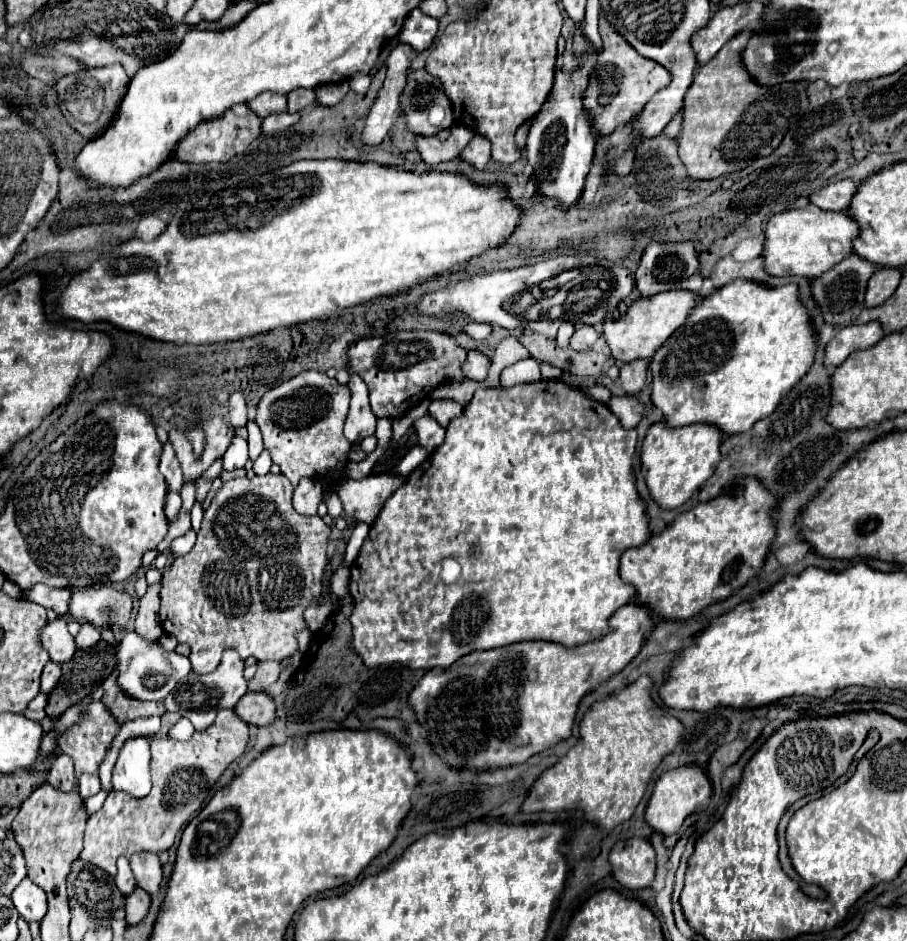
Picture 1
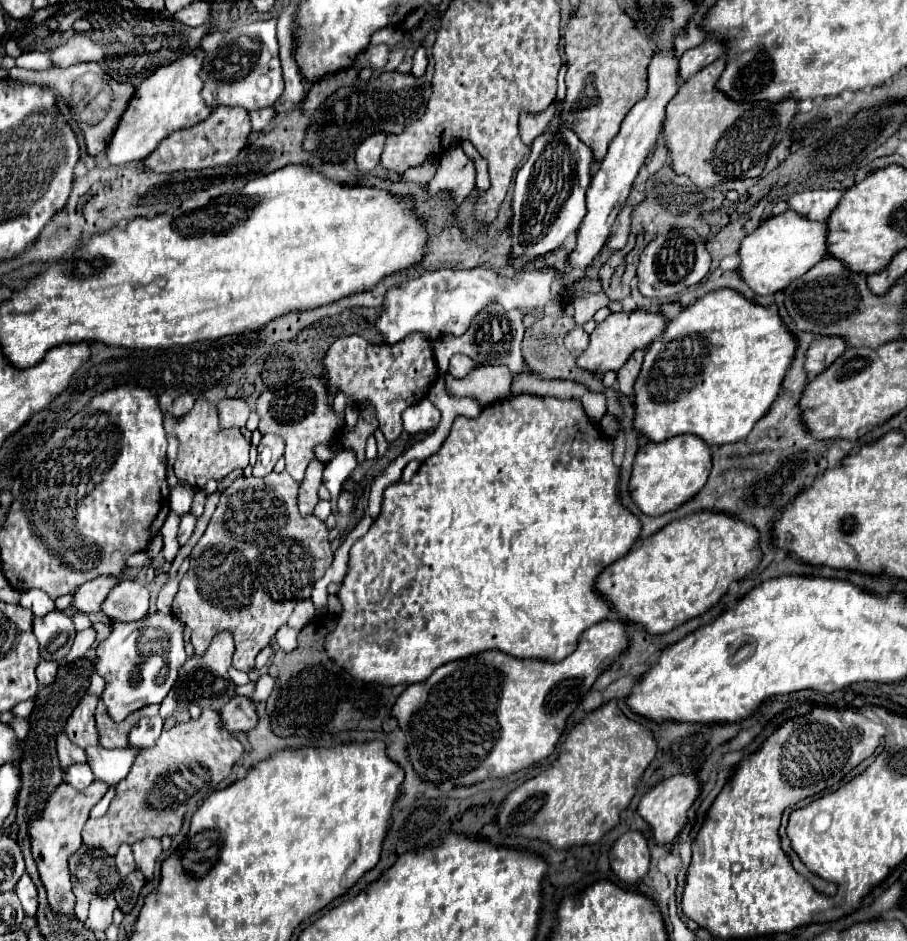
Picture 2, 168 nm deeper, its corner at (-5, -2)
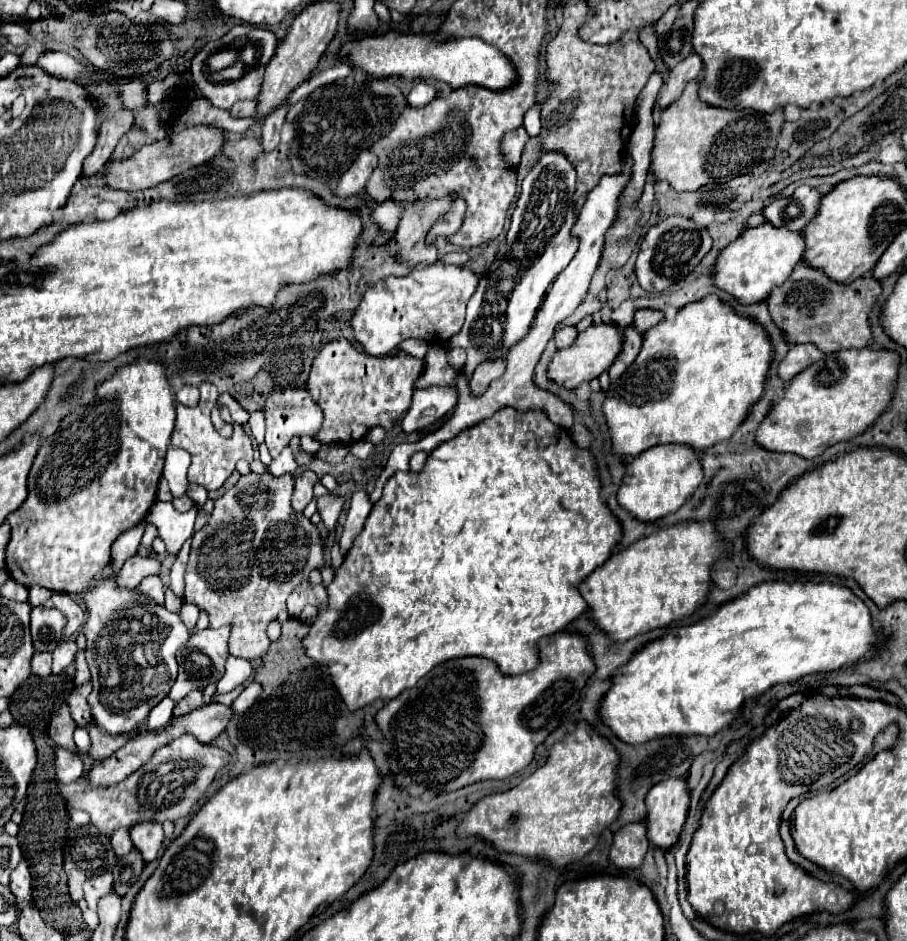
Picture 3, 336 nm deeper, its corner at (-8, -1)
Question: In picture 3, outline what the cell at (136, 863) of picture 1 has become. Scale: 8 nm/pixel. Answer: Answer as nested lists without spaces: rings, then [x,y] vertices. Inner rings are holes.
[[[138,823],[138,827],[130,831],[130,837],[134,847],[142,853],[144,863],[150,863],[158,857],[158,851],[164,841],[164,831],[160,823]]]

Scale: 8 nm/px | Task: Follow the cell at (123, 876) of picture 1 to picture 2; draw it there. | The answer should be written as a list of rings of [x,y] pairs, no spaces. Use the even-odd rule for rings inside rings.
[[[129,844],[119,846],[119,850],[115,854],[115,864],[117,864],[117,870],[121,876],[127,876],[129,872],[135,870],[135,860],[133,860],[133,852],[131,852]]]

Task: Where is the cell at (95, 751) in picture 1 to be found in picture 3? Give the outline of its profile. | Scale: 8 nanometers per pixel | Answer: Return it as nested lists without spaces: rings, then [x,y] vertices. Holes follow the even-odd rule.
[[[82,685],[76,687],[68,699],[68,707],[70,707],[70,715],[76,721],[78,727],[88,727],[92,721],[92,713],[90,713],[90,705],[88,705],[88,695],[92,693],[92,685]]]

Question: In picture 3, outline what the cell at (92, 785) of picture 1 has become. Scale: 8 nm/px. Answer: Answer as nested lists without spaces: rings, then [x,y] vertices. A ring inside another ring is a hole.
[[[56,749],[56,777],[60,783],[74,783],[84,775],[82,759],[66,749]]]

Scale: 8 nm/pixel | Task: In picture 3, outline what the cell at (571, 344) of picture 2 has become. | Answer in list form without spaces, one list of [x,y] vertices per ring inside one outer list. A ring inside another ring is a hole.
[[[562,327],[560,331],[556,331],[554,339],[556,339],[556,345],[558,349],[564,349],[564,347],[570,347],[578,337],[578,331],[576,327]]]

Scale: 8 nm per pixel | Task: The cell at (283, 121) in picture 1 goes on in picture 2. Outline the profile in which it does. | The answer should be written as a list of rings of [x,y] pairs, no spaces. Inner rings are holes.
[[[261,108],[261,110],[255,110],[255,112],[249,112],[253,130],[263,130],[265,126],[269,126],[269,122],[273,120],[273,116],[275,116],[273,108]]]

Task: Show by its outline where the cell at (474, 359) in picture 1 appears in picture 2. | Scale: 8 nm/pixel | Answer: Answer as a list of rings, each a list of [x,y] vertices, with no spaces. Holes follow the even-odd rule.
[[[455,354],[453,358],[451,358],[451,362],[449,362],[449,374],[451,376],[455,376],[455,378],[463,378],[463,376],[467,376],[471,370],[475,368],[475,362],[471,360],[471,358],[467,358],[467,356],[463,356],[463,354]]]

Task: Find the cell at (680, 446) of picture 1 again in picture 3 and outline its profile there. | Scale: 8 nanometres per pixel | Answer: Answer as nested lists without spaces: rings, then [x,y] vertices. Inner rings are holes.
[[[654,445],[626,465],[626,475],[618,489],[618,503],[640,521],[656,521],[678,511],[702,483],[702,463],[692,447]]]

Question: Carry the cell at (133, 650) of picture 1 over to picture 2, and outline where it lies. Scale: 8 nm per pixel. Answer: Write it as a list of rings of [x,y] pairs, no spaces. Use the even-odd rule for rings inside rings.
[[[161,612],[147,614],[143,620],[135,622],[115,620],[111,624],[109,636],[97,646],[95,672],[105,680],[101,700],[115,722],[123,722],[131,712],[147,704],[161,704],[173,688],[179,668],[183,660],[187,660],[183,630],[185,626],[179,618]]]

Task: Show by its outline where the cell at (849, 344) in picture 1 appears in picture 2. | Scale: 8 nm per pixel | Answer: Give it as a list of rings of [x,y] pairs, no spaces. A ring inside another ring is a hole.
[[[817,336],[809,350],[805,352],[805,372],[809,378],[817,376],[831,364],[831,360],[839,358],[841,352],[847,350],[847,344],[841,338],[827,338],[827,336]]]

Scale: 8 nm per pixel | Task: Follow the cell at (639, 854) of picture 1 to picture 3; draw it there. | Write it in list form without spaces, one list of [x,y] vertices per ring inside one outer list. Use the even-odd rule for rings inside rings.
[[[628,823],[616,835],[610,849],[610,861],[620,869],[640,869],[648,851],[644,823]]]

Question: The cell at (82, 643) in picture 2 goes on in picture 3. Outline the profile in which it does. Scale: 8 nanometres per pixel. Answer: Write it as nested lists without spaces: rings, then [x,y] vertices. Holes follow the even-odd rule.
[[[74,639],[62,641],[52,653],[52,659],[54,659],[52,673],[62,673],[68,665],[72,665],[74,659],[76,659],[76,653],[78,653],[78,645],[76,645]]]

